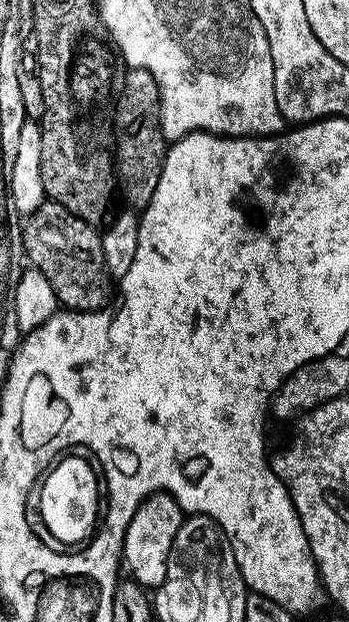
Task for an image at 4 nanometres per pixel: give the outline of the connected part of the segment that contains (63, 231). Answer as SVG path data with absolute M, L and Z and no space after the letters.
M50 199L44 200L43 204L26 218L26 221L27 226L23 229L23 249L27 252L28 259L31 260L28 262L30 262L34 269L41 271L41 275L45 275L45 279L49 279L49 287L53 287L55 298L59 301L60 306L62 306L64 310L74 311L76 313L92 313L95 309L104 308L104 306L112 300L113 289L112 286L111 289L107 286L107 281L109 282L109 274L103 267L103 239L100 230L96 228L92 222L82 221L77 215L73 215L65 207L55 204L55 202Z

